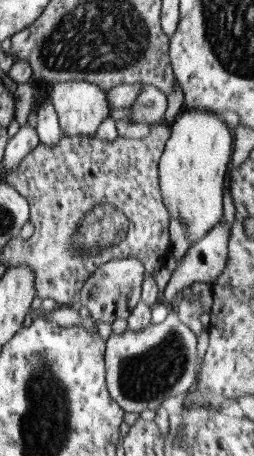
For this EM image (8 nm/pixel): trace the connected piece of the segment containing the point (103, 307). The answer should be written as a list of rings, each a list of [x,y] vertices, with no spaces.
[[[136,257],[115,259],[100,265],[90,278],[84,280],[74,301],[80,301],[83,313],[89,314],[93,321],[112,324],[116,319],[127,319],[136,307],[145,278],[146,269]]]

